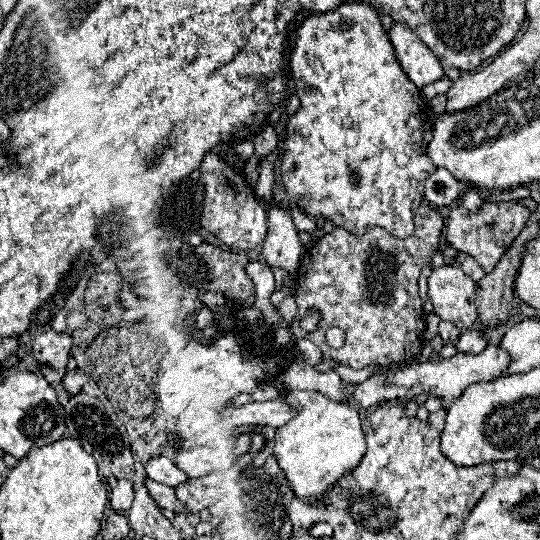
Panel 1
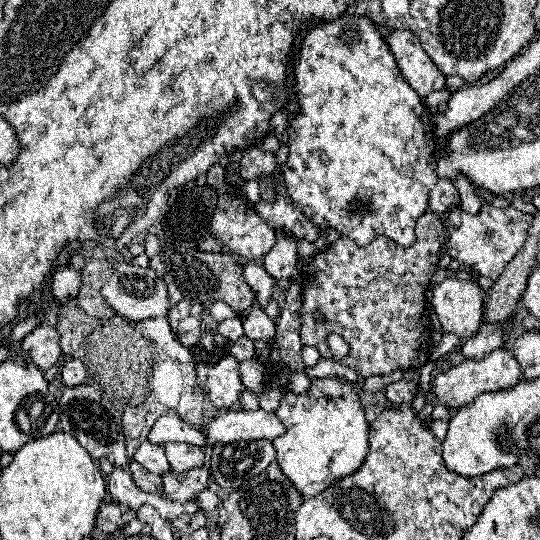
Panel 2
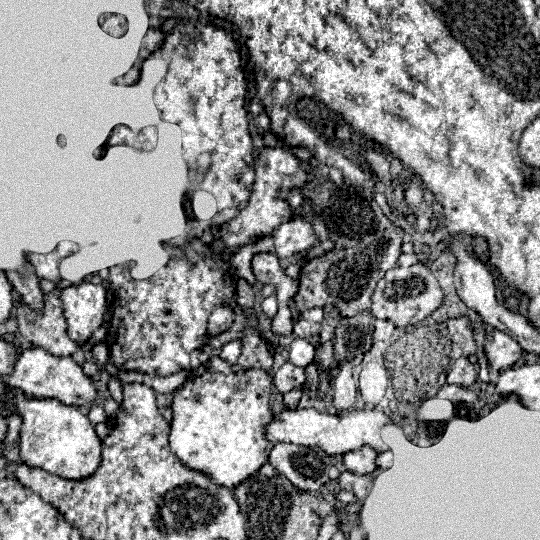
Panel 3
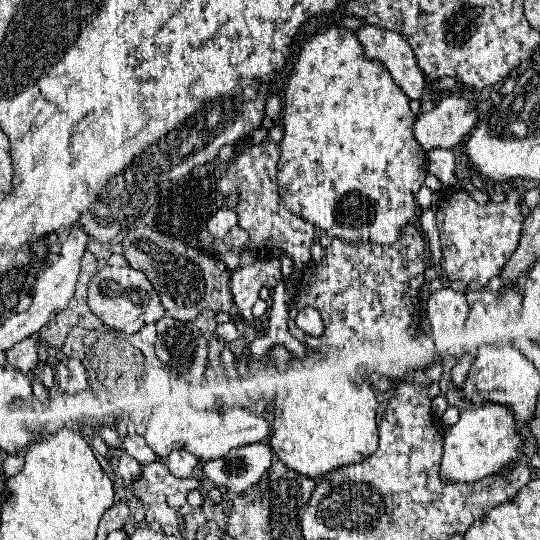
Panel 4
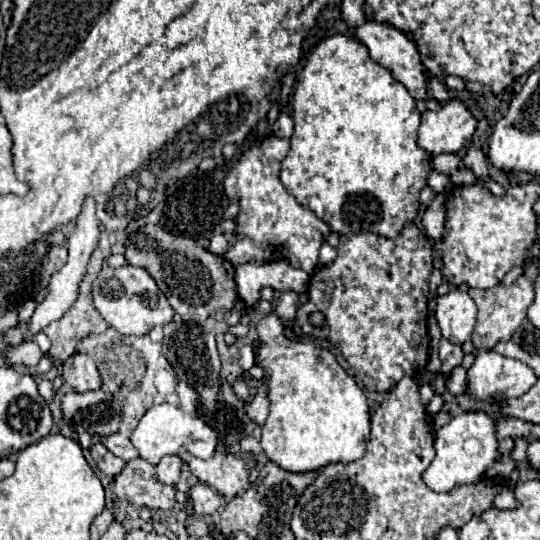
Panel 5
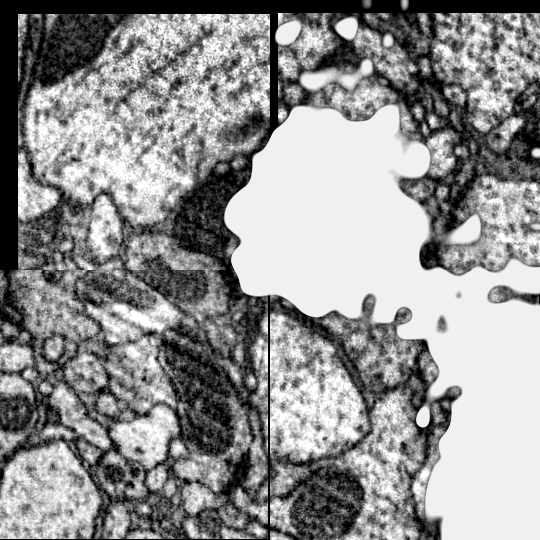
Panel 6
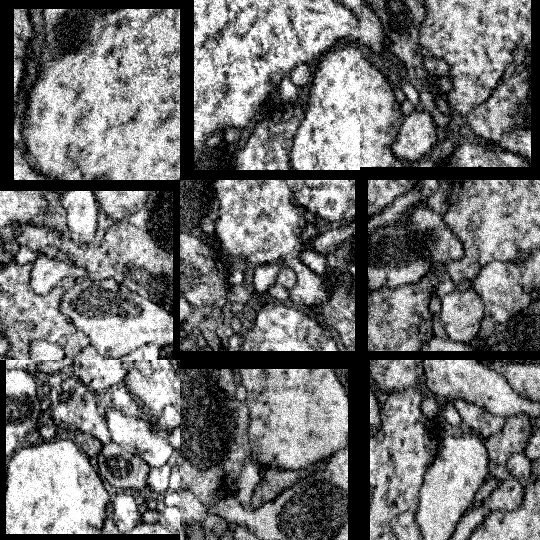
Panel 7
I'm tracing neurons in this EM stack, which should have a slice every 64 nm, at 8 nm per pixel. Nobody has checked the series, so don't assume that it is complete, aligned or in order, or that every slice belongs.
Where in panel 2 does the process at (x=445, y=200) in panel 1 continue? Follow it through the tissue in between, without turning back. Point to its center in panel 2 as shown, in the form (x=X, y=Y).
(x=443, y=196)

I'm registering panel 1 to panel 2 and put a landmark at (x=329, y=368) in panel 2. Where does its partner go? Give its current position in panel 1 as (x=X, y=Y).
(x=325, y=359)

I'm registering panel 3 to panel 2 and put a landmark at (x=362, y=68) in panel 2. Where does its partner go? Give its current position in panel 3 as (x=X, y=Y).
(x=177, y=68)

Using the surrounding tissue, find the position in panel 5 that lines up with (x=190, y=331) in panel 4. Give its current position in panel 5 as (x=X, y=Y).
(x=198, y=330)

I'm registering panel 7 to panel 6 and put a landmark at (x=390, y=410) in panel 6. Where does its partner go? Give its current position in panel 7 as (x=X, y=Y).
(x=401, y=411)

